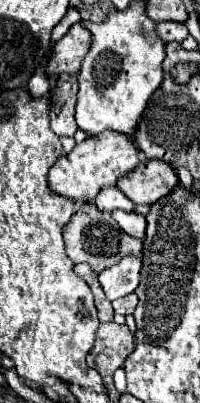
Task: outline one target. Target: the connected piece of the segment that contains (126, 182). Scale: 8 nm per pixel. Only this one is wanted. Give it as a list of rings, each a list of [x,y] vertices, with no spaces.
[[[151,159],[139,163],[133,171],[119,177],[117,189],[129,197],[135,205],[155,203],[163,195],[171,193],[173,187],[179,183],[173,167],[159,159]]]

